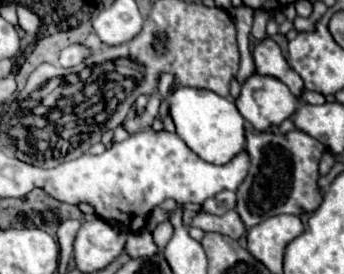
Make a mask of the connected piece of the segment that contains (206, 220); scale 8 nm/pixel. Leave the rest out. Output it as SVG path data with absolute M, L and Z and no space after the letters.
M230 210L224 216L212 216L212 214L196 214L190 222L190 226L198 226L206 232L218 232L224 236L230 236L234 240L238 240L240 236L246 234L246 226L242 224L240 216Z

